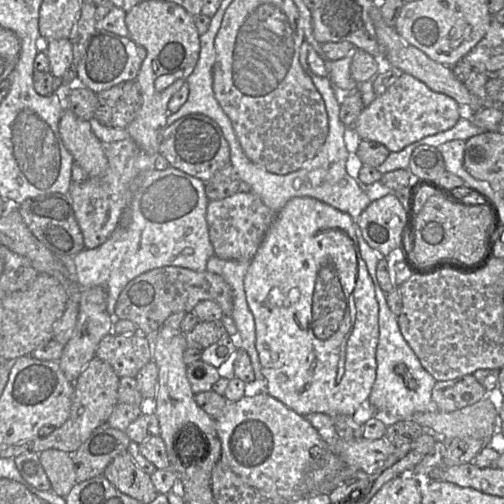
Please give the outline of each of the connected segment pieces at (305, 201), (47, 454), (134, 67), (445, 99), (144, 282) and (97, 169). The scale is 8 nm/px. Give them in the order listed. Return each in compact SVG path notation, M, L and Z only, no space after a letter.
M311 197L290 199L276 214L255 256L250 261L244 277L244 290L248 308L251 311L256 332L256 350L261 364L261 373L266 381L266 393L281 401L301 416L323 413L330 417L352 416L368 404L369 395L376 378L376 349L379 340L378 303L374 283L360 255L356 237L357 224L351 217L338 209Z
M47 449L39 453L39 457L50 480L52 491L66 497L77 484L72 455L58 449Z
M96 29L88 38L83 54L74 67L75 82L98 93L120 82L135 80L146 54L146 49L129 36Z
M401 73L383 94L364 106L352 128L358 139L378 142L390 152L400 152L422 138L449 130L464 113L465 109L453 98L434 92L422 81Z
M178 266L155 268L135 277L124 287L117 299L113 317L115 320L129 320L138 326L140 334L153 337L169 316L179 312L191 313L198 303L205 300L215 302L224 317L231 316L232 290L222 276L207 270L196 272Z
M65 107L59 121L59 133L65 148L88 177L104 173L108 166L104 144L92 132L89 121L78 118Z

